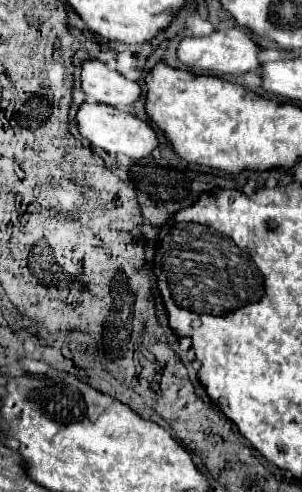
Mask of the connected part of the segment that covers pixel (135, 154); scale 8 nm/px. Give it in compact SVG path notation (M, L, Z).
M84 102L76 112L76 126L84 140L88 140L94 148L102 148L110 154L126 154L130 158L144 158L158 146L156 130L148 122L142 122L136 116L122 112L110 104L106 106L106 104Z

